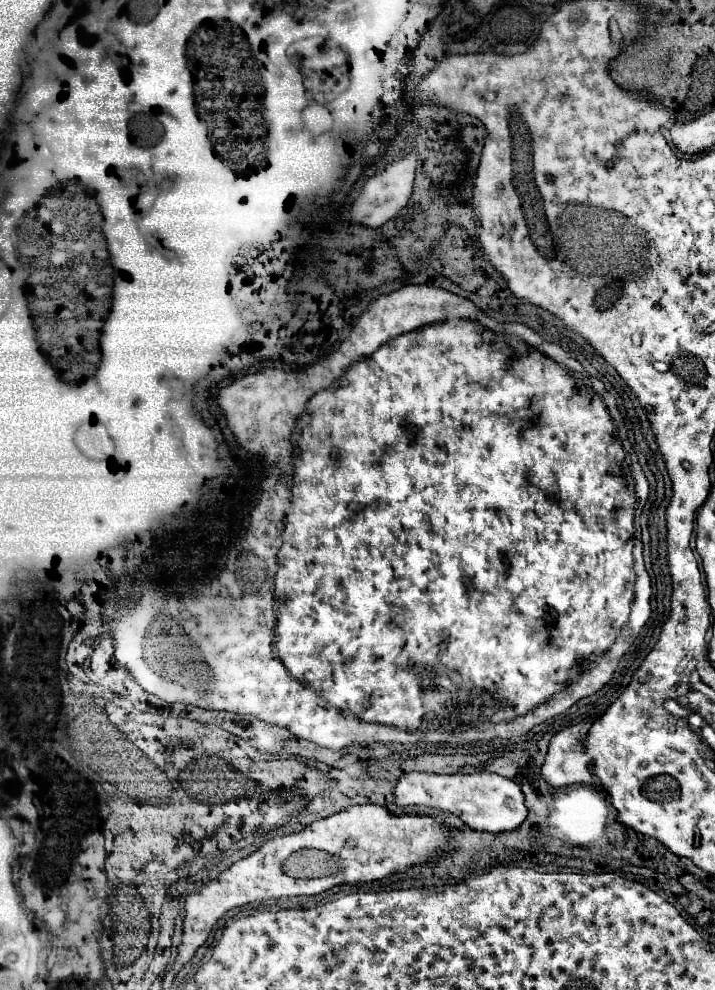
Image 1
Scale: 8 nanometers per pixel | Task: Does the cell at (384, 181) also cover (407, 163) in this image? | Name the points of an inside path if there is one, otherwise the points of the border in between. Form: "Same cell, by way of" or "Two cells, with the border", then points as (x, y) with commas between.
Same cell, by way of (395, 174)

